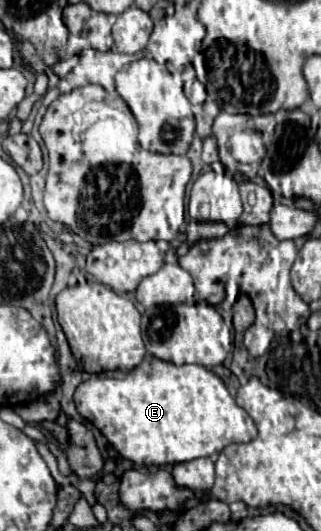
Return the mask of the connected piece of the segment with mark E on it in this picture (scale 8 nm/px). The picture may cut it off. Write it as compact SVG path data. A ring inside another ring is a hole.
M146 357L130 373L108 371L92 375L88 381L78 385L74 403L78 407L78 413L84 419L92 421L94 427L100 429L100 433L122 457L134 461L140 467L174 465L198 457L210 457L214 453L220 453L226 445L248 443L258 435L252 417L236 405L224 381L202 365L174 365L156 357Z

